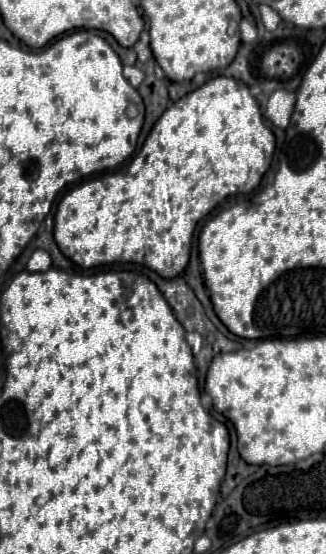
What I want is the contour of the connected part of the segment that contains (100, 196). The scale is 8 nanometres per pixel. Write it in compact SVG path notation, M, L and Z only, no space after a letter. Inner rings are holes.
M215 77L173 103L159 117L139 155L131 159L129 173L121 169L89 179L61 199L55 215L55 243L65 257L85 269L115 261L139 263L163 279L175 279L183 275L189 263L191 237L197 223L227 197L257 189L271 165L274 151L275 135L265 125L261 109L247 85L239 85L231 77Z

